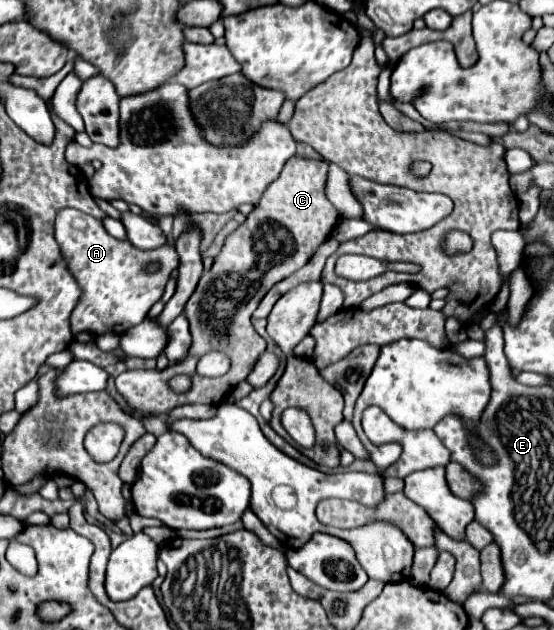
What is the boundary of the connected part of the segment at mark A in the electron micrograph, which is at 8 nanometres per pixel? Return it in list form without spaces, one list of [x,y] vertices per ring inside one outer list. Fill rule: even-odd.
[[[78,209],[58,211],[56,241],[68,261],[68,269],[84,291],[78,307],[70,317],[74,335],[82,331],[88,331],[92,335],[116,331],[118,335],[122,335],[124,331],[128,331],[128,327],[142,323],[150,307],[164,295],[166,281],[180,263],[174,247],[164,245],[154,251],[136,249],[132,247],[132,243],[118,241],[108,235],[102,221]],[[152,263],[158,263],[158,269],[154,273],[146,271],[146,267]]]

